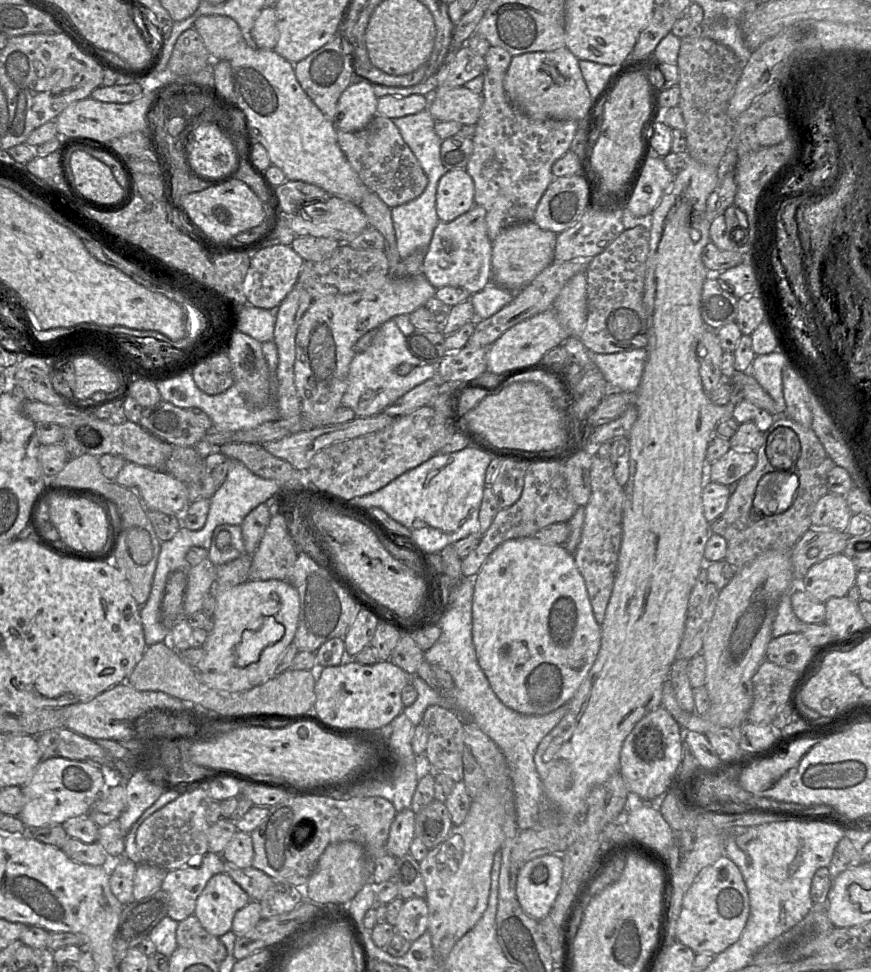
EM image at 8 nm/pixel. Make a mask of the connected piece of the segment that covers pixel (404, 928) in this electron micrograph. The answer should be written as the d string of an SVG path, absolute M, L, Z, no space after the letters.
M425 899L404 900L398 914L395 933L413 942L428 929L428 906Z

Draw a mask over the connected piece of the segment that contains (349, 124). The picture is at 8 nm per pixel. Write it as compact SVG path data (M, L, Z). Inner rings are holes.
M363 78L355 79L338 100L333 121L336 129L343 132L364 129L378 115L377 103L372 85Z

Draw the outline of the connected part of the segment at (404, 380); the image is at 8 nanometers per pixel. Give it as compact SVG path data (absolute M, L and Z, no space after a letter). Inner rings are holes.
M402 314L386 321L377 330L367 332L357 341L356 354L347 377L347 390L341 402L343 407L351 408L359 418L375 416L418 385L436 376L436 366L423 364L407 348L406 337L415 330L409 315ZM402 363L413 366L406 376L397 373Z

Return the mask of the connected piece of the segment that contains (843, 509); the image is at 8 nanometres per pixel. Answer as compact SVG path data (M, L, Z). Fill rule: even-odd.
M829 492L817 502L811 515L811 528L845 532L851 516L844 496Z

